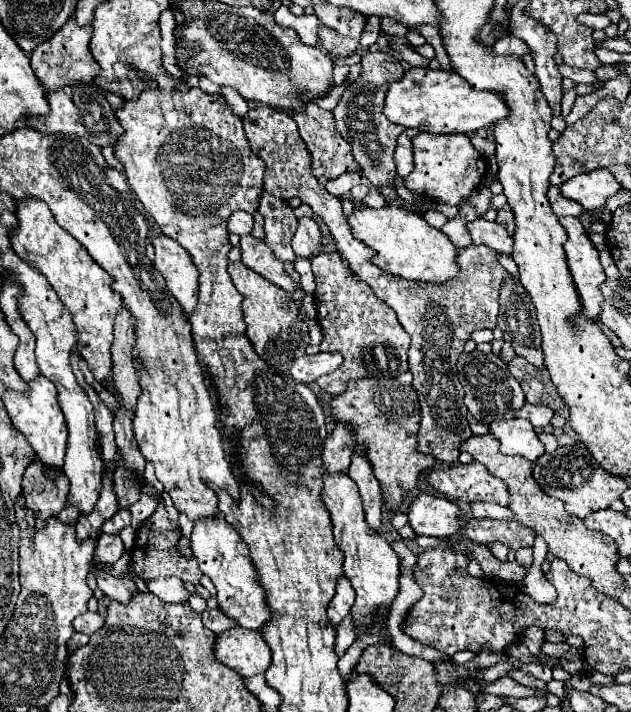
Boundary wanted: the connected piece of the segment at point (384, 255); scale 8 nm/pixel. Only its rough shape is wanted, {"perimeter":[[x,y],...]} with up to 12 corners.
{"perimeter":[[416,211],[346,219],[386,273],[446,283],[458,249]]}

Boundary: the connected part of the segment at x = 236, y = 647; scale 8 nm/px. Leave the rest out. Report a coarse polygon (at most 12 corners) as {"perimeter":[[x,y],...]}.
{"perimeter":[[240,625],[220,633],[216,657],[242,677],[264,673],[270,647]]}

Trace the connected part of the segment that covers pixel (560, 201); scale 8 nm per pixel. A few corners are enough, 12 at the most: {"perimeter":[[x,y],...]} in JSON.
{"perimeter":[[550,185],[548,199],[558,217],[578,217],[584,211],[576,201],[560,197],[560,187]]}

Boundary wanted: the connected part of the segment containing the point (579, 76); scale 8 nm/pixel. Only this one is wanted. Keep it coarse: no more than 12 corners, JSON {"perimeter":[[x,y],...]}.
{"perimeter":[[568,65],[558,69],[574,83],[596,83],[596,75],[588,69]]}

